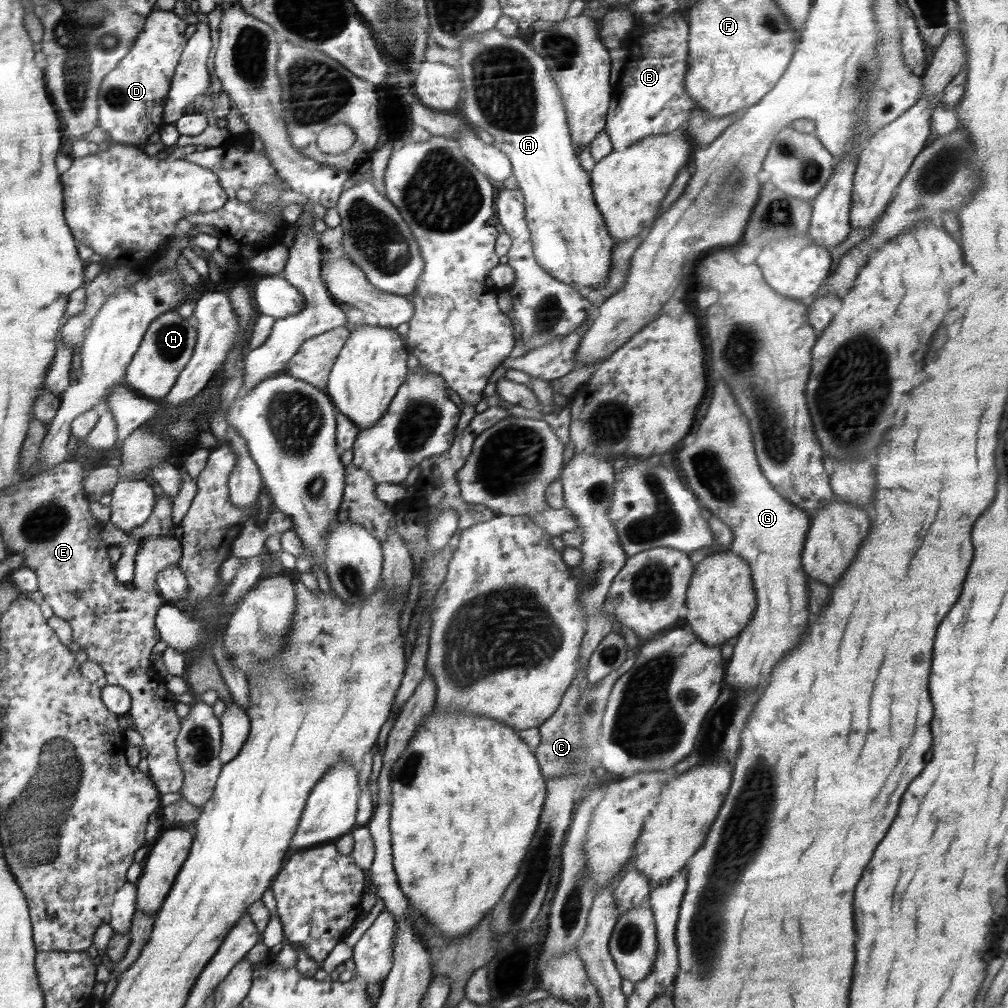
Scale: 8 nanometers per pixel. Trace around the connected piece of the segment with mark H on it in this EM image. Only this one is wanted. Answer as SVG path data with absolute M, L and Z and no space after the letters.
M178 308L161 314L149 325L140 348L134 353L129 368L126 369L123 383L132 388L138 395L152 399L162 400L171 392L185 366L193 358L194 344L196 342L196 327L194 318L184 318L178 313Z

